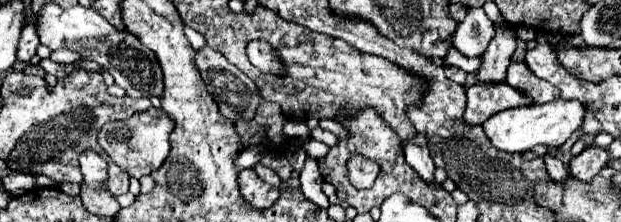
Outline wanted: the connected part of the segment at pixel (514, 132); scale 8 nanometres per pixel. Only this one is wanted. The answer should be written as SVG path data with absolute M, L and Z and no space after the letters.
M555 99L545 105L527 105L527 107L513 107L495 113L483 123L483 129L489 141L507 153L523 153L539 143L547 147L561 147L575 129L581 127L585 117L585 107L579 101L565 101Z

